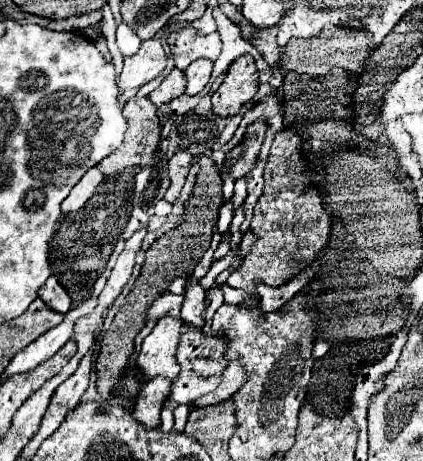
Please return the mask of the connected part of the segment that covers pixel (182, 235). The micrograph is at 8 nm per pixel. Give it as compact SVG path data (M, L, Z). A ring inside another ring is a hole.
M210 157L198 159L200 171L196 175L196 185L192 189L192 195L186 201L184 211L184 223L166 231L160 239L156 239L146 249L146 259L142 265L142 273L136 279L134 287L130 289L128 297L124 299L124 305L116 313L110 329L102 333L100 337L100 353L96 357L96 389L106 399L110 389L118 383L126 361L134 349L134 337L146 323L146 309L152 305L152 301L168 291L168 281L174 277L190 277L196 263L202 259L202 255L210 247L212 239L212 227L218 219L218 209L222 205L222 179L218 173L218 165Z

